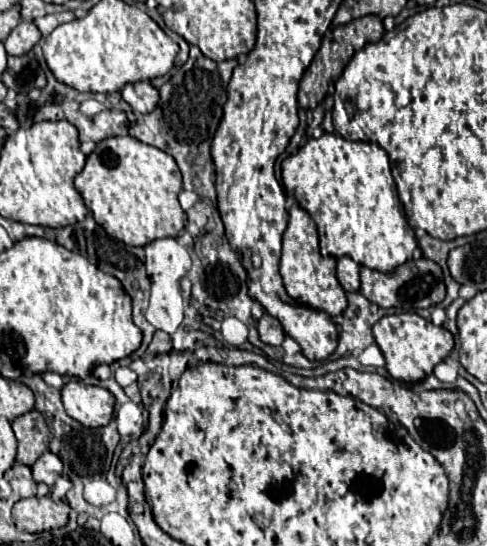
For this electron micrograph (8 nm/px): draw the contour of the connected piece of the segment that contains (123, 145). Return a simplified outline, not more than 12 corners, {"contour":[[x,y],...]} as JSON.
{"contour":[[131,136],[97,144],[75,178],[127,246],[177,238],[175,160]]}

